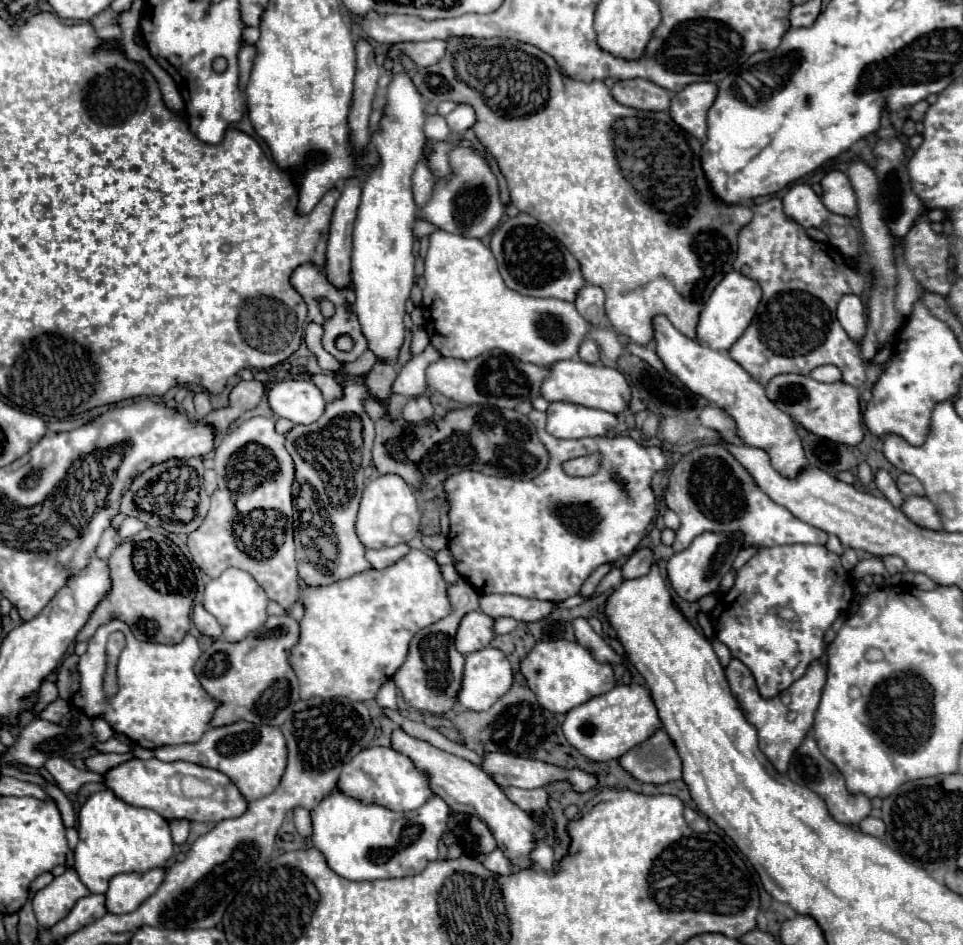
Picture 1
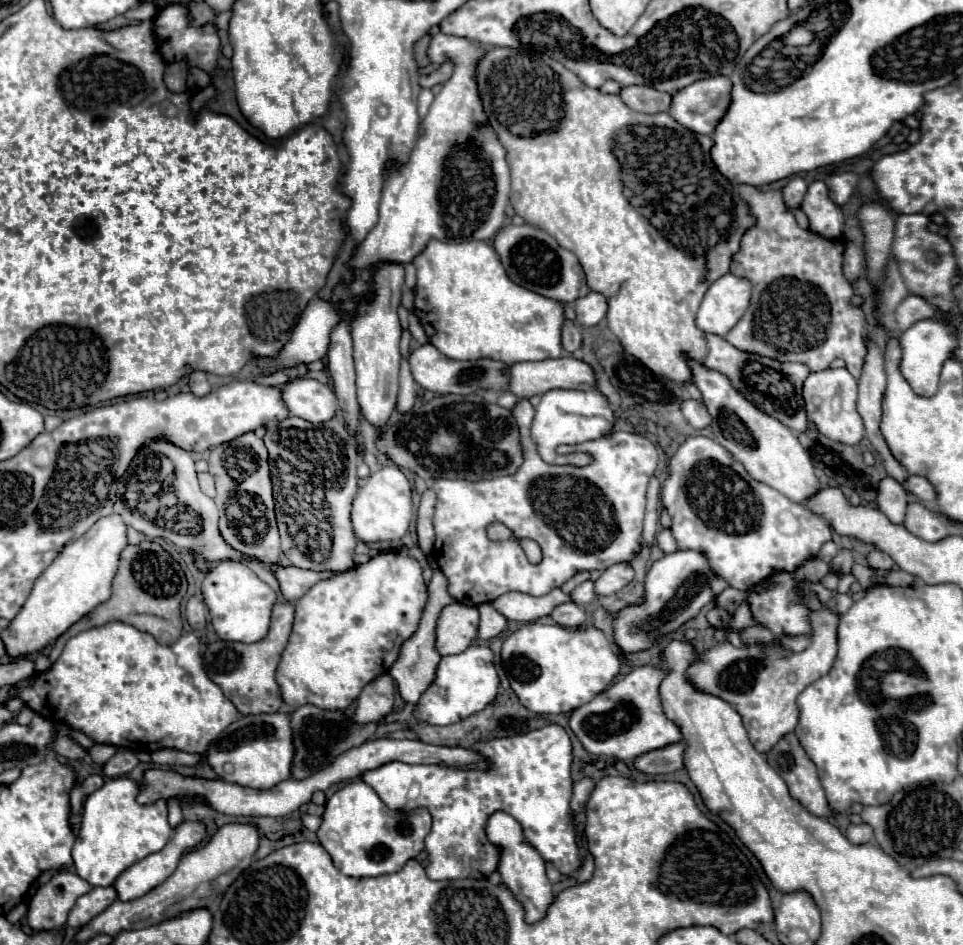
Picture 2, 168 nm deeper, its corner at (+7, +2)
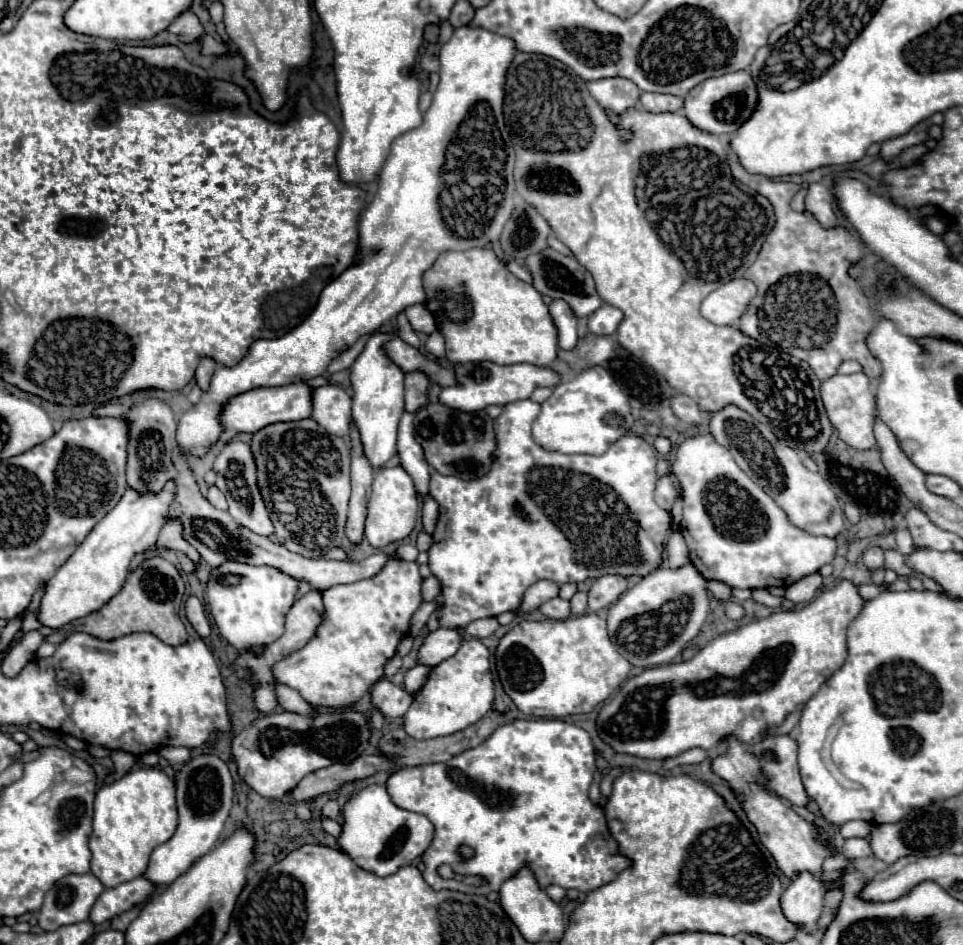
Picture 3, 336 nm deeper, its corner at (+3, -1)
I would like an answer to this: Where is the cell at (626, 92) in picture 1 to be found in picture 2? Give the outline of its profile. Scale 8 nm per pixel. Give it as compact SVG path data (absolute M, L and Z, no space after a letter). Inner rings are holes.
M626 86L620 92L620 98L638 112L646 114L658 114L658 112L668 112L672 96L660 90L654 90L652 86Z

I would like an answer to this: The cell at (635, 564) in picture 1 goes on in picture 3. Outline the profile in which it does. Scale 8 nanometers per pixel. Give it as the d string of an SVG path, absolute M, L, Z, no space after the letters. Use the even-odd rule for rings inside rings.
M604 575L596 579L588 591L590 611L602 611L604 607L616 603L626 589L628 589L628 577L622 575Z

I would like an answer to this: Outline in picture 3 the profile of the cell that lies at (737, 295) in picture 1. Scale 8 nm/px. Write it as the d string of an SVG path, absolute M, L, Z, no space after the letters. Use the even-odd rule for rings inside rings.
M734 279L724 283L722 287L714 289L700 307L704 319L714 325L730 325L734 327L742 313L746 311L748 303L756 293L756 285L748 279Z

